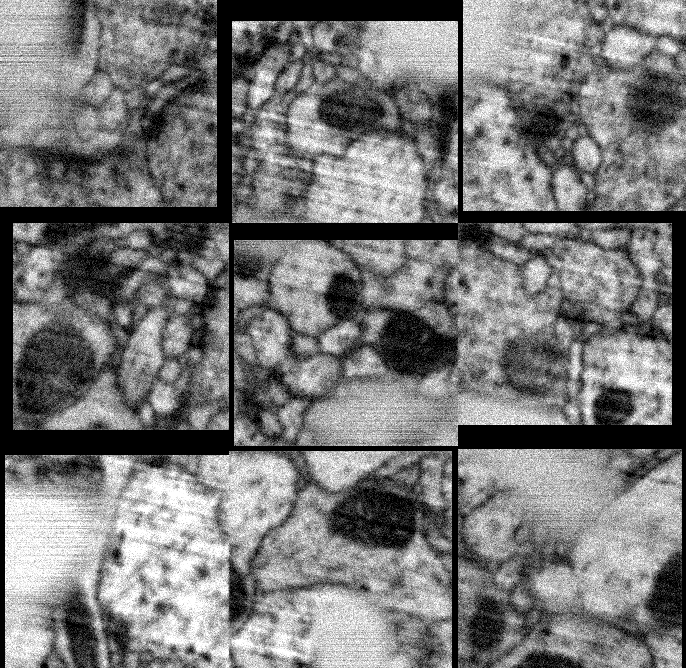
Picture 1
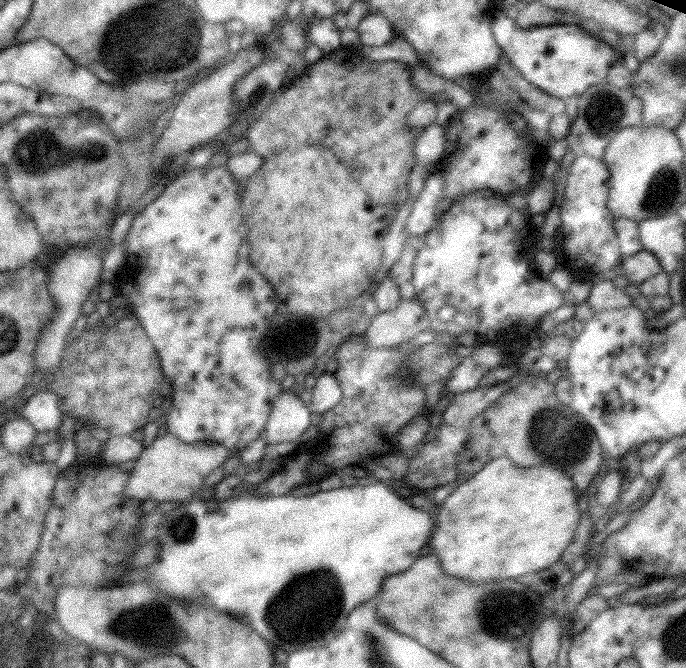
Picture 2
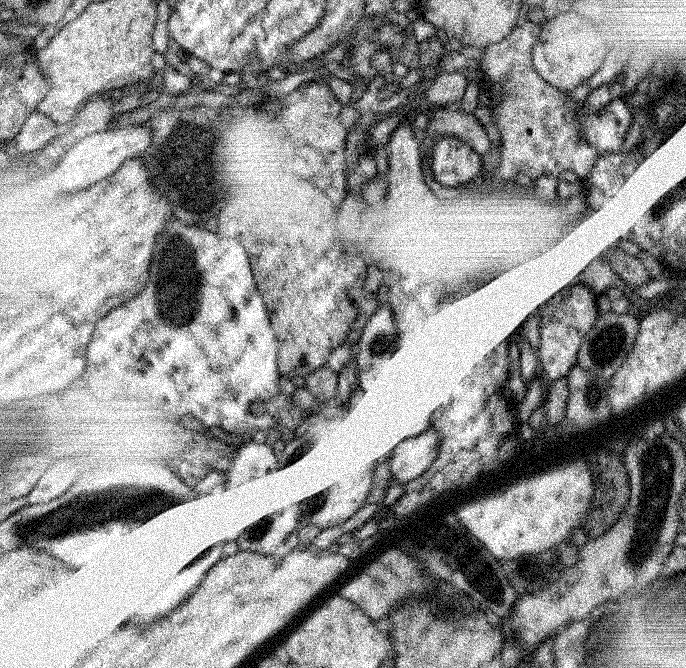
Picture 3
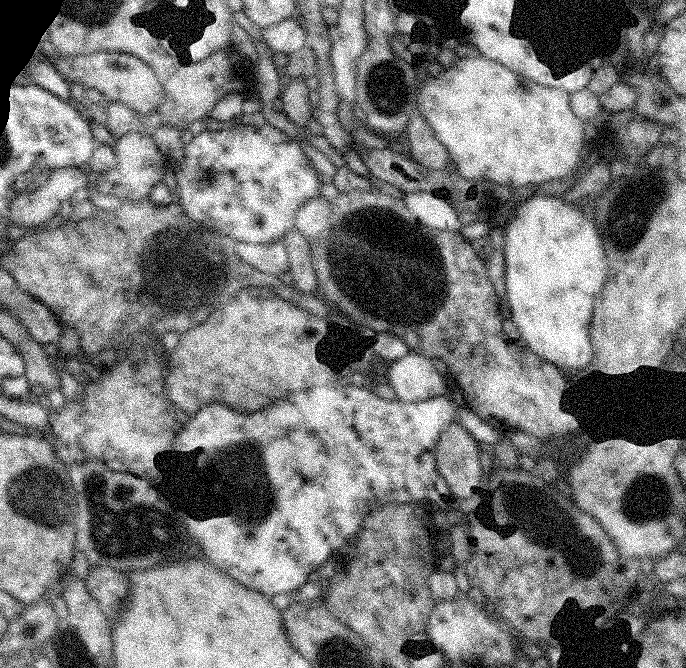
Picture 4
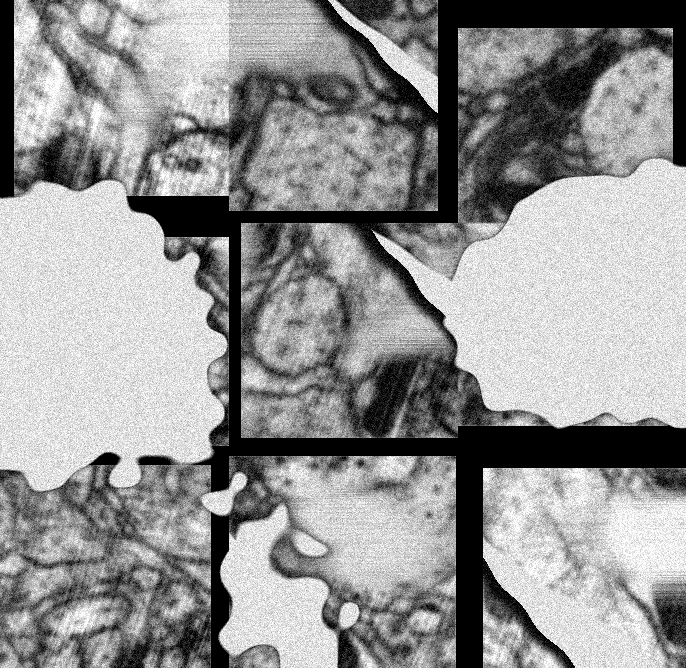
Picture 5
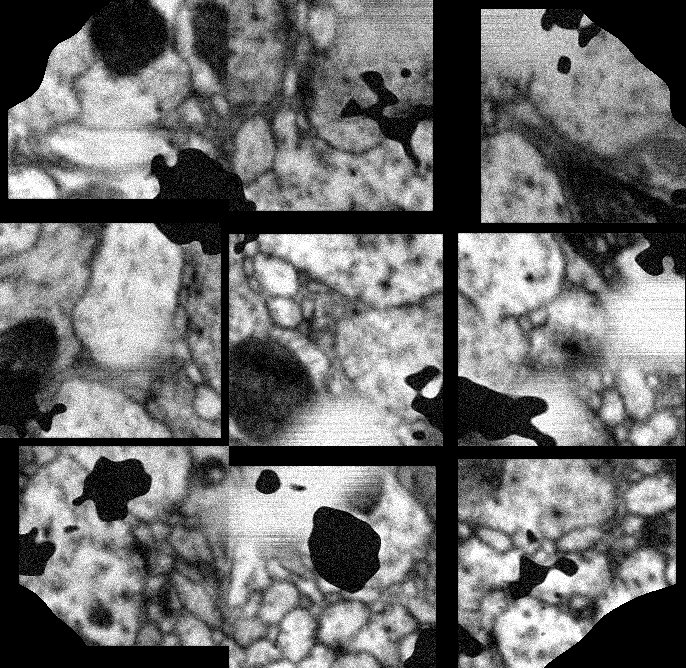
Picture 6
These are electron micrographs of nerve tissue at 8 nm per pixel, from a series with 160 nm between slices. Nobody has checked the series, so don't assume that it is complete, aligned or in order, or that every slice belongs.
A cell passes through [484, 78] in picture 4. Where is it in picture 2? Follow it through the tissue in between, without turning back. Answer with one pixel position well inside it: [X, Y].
[505, 522]

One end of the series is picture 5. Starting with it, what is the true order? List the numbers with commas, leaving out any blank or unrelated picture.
5, 3, 4, 6, 1, 2

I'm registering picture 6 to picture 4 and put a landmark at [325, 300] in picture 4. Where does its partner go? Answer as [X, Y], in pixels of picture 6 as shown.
[334, 383]

